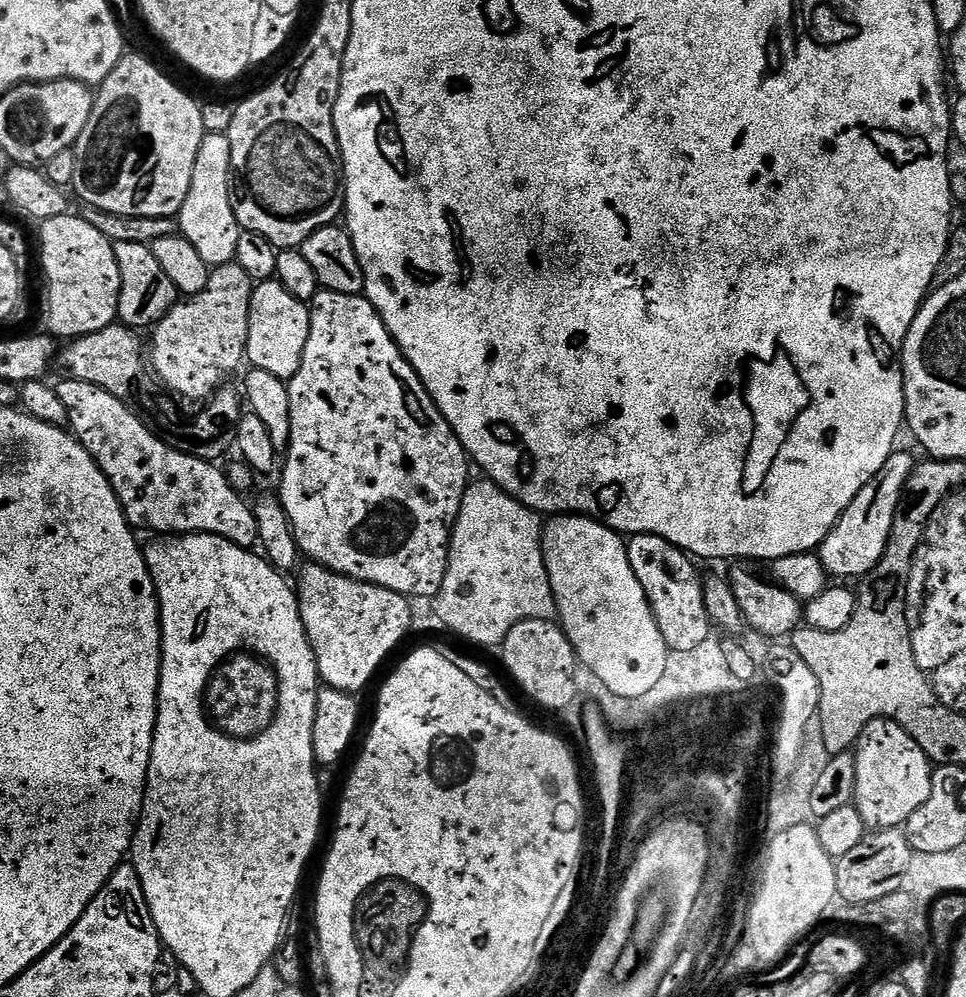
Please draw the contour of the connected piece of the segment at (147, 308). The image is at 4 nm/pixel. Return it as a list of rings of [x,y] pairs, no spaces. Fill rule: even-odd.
[[[118,242],[112,245],[112,249],[120,271],[120,297],[116,311],[119,323],[133,330],[151,329],[159,324],[160,319],[178,303],[174,282],[170,282],[161,264],[154,259],[149,245],[138,242]]]

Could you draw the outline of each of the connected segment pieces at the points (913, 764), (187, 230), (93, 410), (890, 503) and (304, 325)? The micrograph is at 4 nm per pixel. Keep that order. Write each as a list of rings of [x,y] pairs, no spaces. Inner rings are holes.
[[[875,720],[864,728],[854,745],[856,794],[854,806],[869,829],[899,828],[930,798],[933,765],[928,755],[892,720]]]
[[[207,133],[202,146],[198,146],[198,158],[194,158],[194,174],[190,178],[186,202],[178,213],[178,228],[210,266],[231,264],[236,258],[242,229],[232,209],[233,191],[234,177],[227,135]]]
[[[61,379],[55,385],[58,398],[62,398],[68,411],[68,423],[73,436],[98,462],[106,474],[114,494],[124,511],[124,517],[133,529],[149,528],[152,534],[203,534],[221,536],[234,542],[240,548],[255,549],[258,544],[258,526],[249,501],[244,501],[232,489],[232,484],[216,469],[215,463],[199,460],[188,452],[173,448],[167,440],[161,438],[151,427],[147,428],[124,401],[114,398],[106,390],[81,380]]]
[[[893,451],[892,457],[885,462],[882,470],[850,502],[850,506],[840,515],[840,520],[830,530],[818,549],[820,561],[829,577],[841,576],[848,582],[851,576],[863,578],[873,572],[888,549],[888,539],[896,521],[896,513],[902,507],[908,480],[914,471],[914,459],[908,452]]]
[[[261,280],[253,287],[250,298],[250,326],[248,327],[248,350],[246,360],[252,368],[266,370],[274,378],[285,382],[292,380],[302,366],[302,354],[306,350],[306,338],[310,338],[310,318],[312,313],[305,301],[294,298],[290,290],[282,287],[279,280]]]

